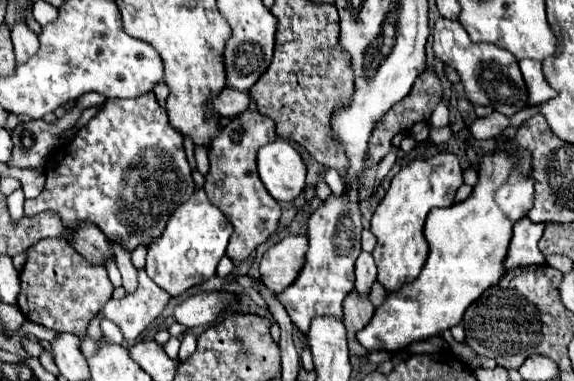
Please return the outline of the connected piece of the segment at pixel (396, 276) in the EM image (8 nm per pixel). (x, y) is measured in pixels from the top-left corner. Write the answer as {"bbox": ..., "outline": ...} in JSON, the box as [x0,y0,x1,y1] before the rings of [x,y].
{"bbox":[371,153,463,293],"outline":[[[423,153],[423,159],[411,161],[391,179],[391,187],[371,219],[371,233],[377,237],[377,245],[373,249],[373,259],[379,267],[377,281],[385,287],[387,293],[397,291],[401,285],[413,281],[419,275],[429,253],[429,245],[423,235],[425,217],[433,207],[453,205],[455,191],[463,183],[461,169],[447,169],[445,165],[437,165],[435,157],[427,155],[429,153]]]}

